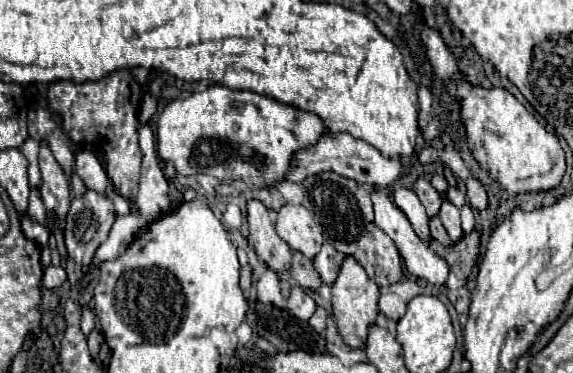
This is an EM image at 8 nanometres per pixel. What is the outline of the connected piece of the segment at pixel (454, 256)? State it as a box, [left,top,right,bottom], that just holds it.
[436,231,482,279]

